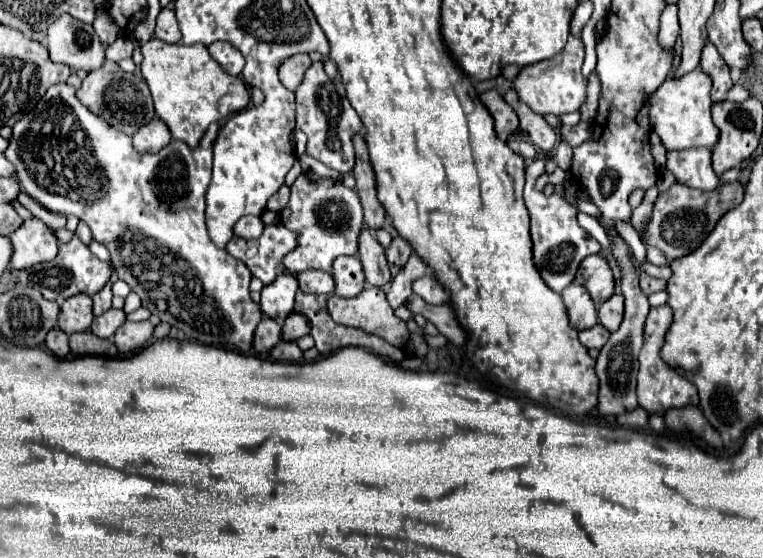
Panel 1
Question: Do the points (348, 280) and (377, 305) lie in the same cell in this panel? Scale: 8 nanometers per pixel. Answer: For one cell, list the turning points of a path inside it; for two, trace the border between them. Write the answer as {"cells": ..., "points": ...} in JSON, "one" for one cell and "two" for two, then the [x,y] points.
{"cells":"two","points":[[334,294],[338,297],[343,298],[357,297],[365,289],[366,285]]}

